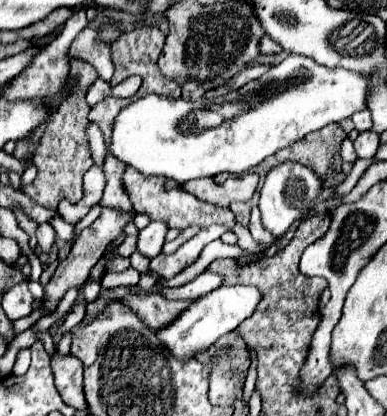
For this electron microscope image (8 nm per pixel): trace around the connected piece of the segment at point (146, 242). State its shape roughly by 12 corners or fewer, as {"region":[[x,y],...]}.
{"region":[[153,220],[139,232],[137,250],[155,258],[165,244],[167,222]]}

